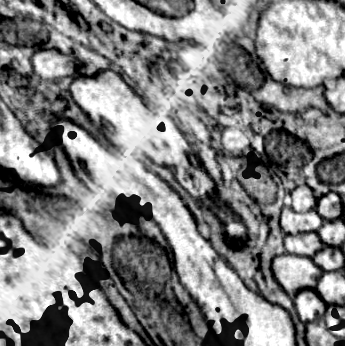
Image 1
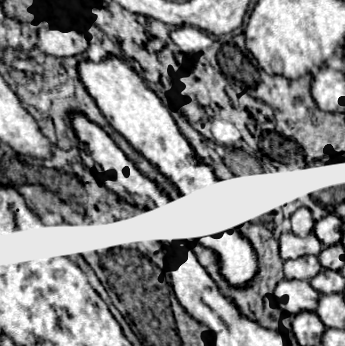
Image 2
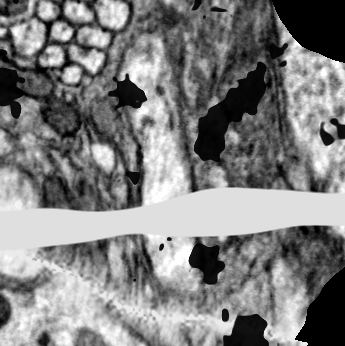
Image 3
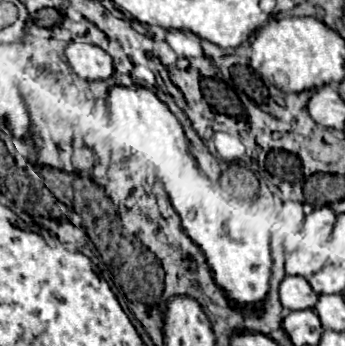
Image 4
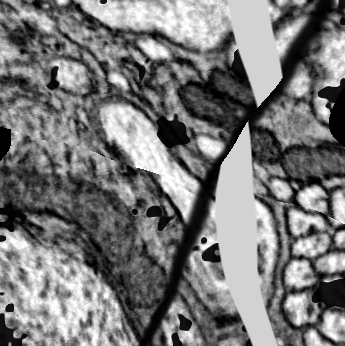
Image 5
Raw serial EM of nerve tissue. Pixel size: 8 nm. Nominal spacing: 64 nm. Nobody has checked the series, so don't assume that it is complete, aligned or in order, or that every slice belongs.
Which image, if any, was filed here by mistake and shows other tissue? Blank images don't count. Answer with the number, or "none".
none

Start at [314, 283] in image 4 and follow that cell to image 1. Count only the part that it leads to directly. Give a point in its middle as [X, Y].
[331, 259]

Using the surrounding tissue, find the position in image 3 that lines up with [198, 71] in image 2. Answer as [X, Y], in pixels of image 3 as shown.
[96, 254]

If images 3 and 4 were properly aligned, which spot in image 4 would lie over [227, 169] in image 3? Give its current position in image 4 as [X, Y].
[120, 187]

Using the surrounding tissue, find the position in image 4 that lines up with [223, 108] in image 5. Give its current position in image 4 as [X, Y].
[240, 106]

